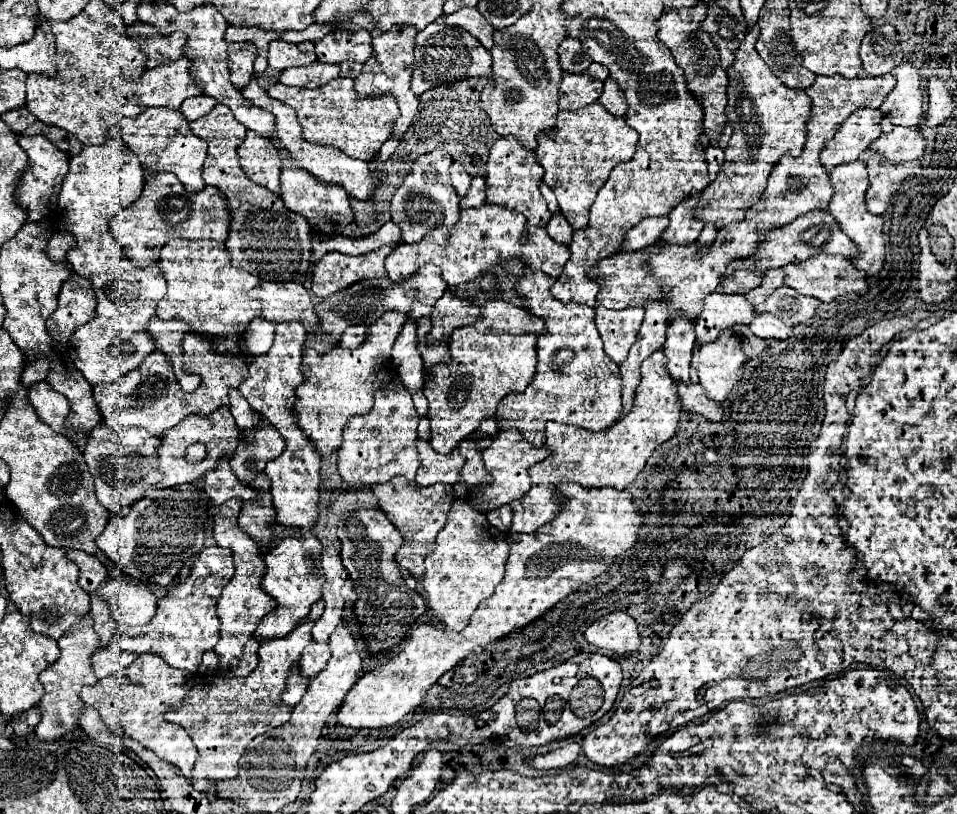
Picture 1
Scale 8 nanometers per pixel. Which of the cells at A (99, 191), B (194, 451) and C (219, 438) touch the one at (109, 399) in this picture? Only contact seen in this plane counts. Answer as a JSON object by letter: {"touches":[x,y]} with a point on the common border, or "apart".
{"A":{"touches":[127,373]},"B":"apart","C":{"touches":[189,415]}}

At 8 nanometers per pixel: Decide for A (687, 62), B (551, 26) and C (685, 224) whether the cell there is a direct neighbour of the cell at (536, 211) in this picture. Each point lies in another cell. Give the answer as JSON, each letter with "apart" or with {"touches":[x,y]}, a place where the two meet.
{"A":"apart","B":{"touches":[518,141]},"C":"apart"}

